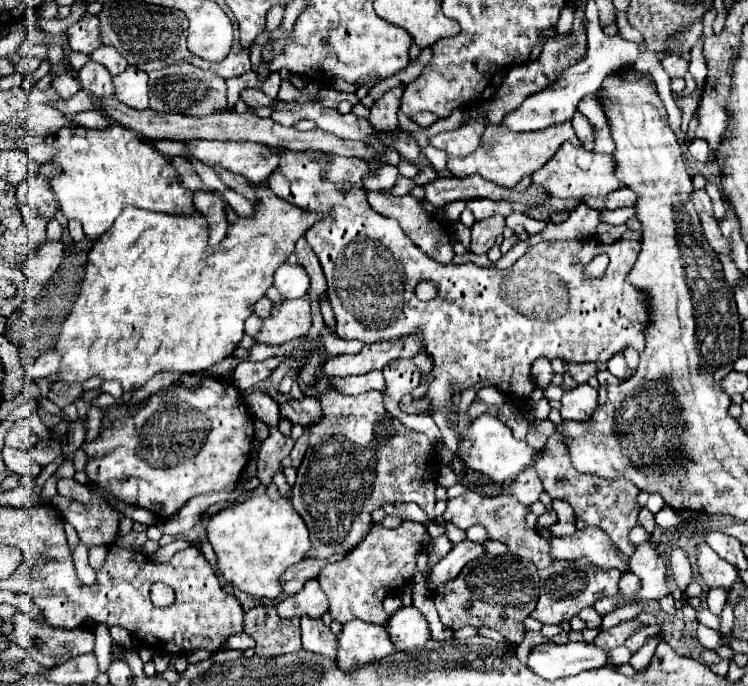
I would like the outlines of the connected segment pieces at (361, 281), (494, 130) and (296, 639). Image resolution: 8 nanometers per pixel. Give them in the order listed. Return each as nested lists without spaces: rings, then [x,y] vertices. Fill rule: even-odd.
[[[273,150],[279,156],[279,166],[275,168],[275,174],[267,178],[265,186],[279,198],[303,210],[323,214],[323,220],[319,220],[305,238],[315,250],[327,276],[327,296],[335,310],[337,336],[343,340],[361,340],[371,344],[421,332],[425,350],[433,360],[435,374],[435,380],[427,390],[427,396],[433,402],[427,412],[447,406],[453,400],[455,386],[465,390],[479,380],[489,380],[497,390],[505,392],[505,396],[529,398],[535,387],[531,382],[531,366],[541,356],[581,364],[607,362],[617,352],[625,352],[627,346],[637,348],[637,352],[643,350],[641,328],[647,318],[647,298],[641,290],[635,290],[625,282],[625,276],[639,254],[639,242],[625,238],[611,246],[603,244],[599,238],[539,242],[507,270],[479,268],[471,262],[461,266],[437,264],[405,236],[397,220],[385,218],[369,206],[361,186],[335,186],[333,182],[325,182],[323,172],[329,162],[327,154],[317,150]],[[601,252],[609,256],[609,268],[601,278],[589,278],[585,274],[585,266]],[[421,280],[435,282],[439,288],[439,296],[435,300],[419,302],[415,298],[415,286]]]
[[[561,122],[561,124],[549,126],[543,130],[535,130],[535,132],[511,132],[509,128],[505,128],[501,124],[487,126],[487,130],[483,134],[483,144],[473,154],[469,154],[465,158],[449,158],[447,168],[457,178],[479,174],[485,180],[491,180],[499,186],[513,188],[523,176],[533,174],[535,170],[545,166],[545,162],[551,160],[551,156],[561,148],[563,142],[571,142],[575,146],[581,146],[581,140],[575,136],[571,122]],[[487,146],[491,146],[491,150],[487,150]]]
[[[275,604],[251,608],[245,614],[243,626],[245,632],[257,642],[257,656],[273,658],[301,648],[299,618],[281,618]]]

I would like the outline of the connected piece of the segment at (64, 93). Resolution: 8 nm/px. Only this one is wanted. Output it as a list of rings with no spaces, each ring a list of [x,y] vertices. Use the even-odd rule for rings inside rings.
[[[61,74],[61,76],[57,76],[51,86],[57,90],[59,98],[69,98],[69,96],[73,96],[81,88],[79,80],[73,74]]]

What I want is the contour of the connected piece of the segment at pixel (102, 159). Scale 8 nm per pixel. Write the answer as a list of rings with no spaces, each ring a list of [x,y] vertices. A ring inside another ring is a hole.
[[[109,124],[105,130],[63,126],[57,130],[55,142],[57,154],[53,162],[59,164],[61,174],[51,178],[51,190],[55,192],[65,218],[81,220],[83,230],[91,240],[105,234],[127,204],[167,214],[193,212],[193,194],[175,180],[171,162],[133,130],[119,124]]]

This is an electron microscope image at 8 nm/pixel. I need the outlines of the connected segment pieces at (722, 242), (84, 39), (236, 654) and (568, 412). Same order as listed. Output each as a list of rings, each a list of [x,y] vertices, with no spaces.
[[[703,212],[699,214],[699,218],[701,218],[701,226],[703,226],[703,232],[705,232],[705,238],[707,238],[709,246],[711,246],[717,254],[721,254],[721,252],[729,254],[729,252],[731,252],[731,250],[729,250],[729,242],[727,242],[727,238],[723,238],[717,220],[715,220],[711,214],[703,214]]]
[[[83,14],[79,22],[67,28],[69,46],[73,52],[91,54],[95,48],[99,48],[99,18]]]
[[[219,650],[218,652],[212,654],[210,659],[215,663],[223,663],[227,661],[232,661],[240,658],[242,652],[239,650]]]
[[[579,384],[573,390],[567,390],[561,398],[561,416],[563,420],[587,422],[597,408],[597,390],[589,384]]]

